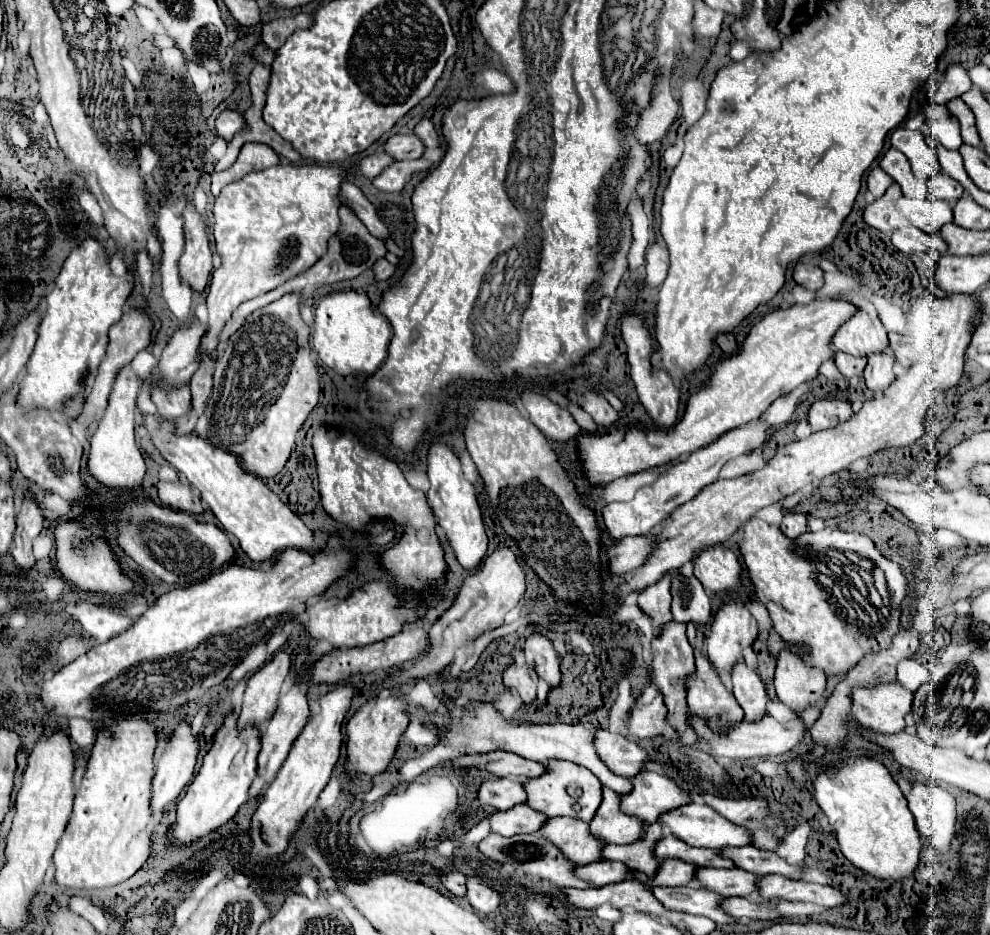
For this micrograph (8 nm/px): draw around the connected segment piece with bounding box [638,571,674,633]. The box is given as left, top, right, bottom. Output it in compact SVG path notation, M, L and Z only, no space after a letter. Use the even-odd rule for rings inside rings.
M674 571L666 573L658 583L654 583L652 587L646 587L638 595L638 605L654 619L654 633L658 633L662 623L672 621L672 615L670 615L672 577L674 577Z

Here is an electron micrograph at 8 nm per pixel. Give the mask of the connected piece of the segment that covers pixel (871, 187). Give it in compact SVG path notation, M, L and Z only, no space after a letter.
M874 167L868 175L868 191L874 197L882 197L886 193L886 189L892 185L894 181L890 179L890 175L886 175L880 167Z

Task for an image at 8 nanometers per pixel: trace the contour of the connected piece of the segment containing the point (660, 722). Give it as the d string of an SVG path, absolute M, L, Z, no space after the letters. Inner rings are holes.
M656 695L656 699L650 705L634 705L630 711L628 721L628 739L648 739L666 735L668 739L676 739L674 729L666 723L666 705L662 701L662 695Z

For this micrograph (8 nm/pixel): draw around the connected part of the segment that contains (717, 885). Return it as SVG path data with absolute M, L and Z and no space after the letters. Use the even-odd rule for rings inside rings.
M700 867L698 875L694 875L706 889L718 891L722 897L748 897L756 889L758 875L746 873L742 869L712 869Z

